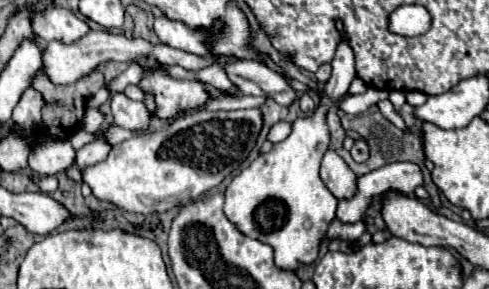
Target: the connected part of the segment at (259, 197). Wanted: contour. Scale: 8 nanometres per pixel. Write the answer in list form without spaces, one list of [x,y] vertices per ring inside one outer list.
[[[341,22],[337,24],[337,30],[341,40],[331,62],[333,74],[321,92],[321,106],[313,112],[313,116],[295,120],[291,136],[275,144],[269,154],[261,154],[245,170],[241,170],[225,192],[225,216],[241,234],[273,246],[275,264],[283,270],[297,270],[299,266],[315,262],[319,244],[325,238],[339,204],[339,200],[319,178],[319,164],[329,148],[329,132],[325,124],[327,110],[349,90],[349,84],[355,78],[355,54],[349,46],[349,36],[343,32]]]

